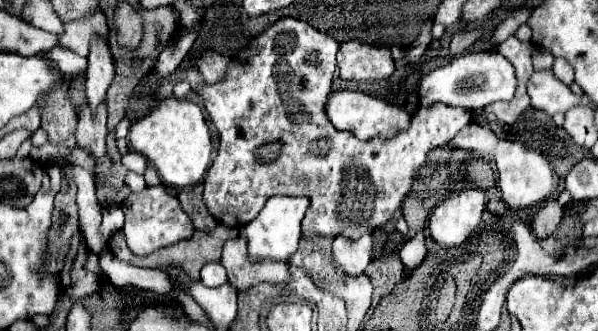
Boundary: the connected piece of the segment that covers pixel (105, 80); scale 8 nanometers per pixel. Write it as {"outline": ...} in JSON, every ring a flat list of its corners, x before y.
{"outline":[[94,37,90,55,88,55,88,73,86,73,86,97,92,113,106,99,106,93,114,81,114,61,112,53,104,39]]}

